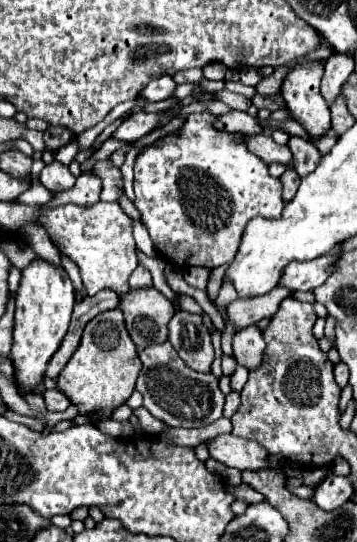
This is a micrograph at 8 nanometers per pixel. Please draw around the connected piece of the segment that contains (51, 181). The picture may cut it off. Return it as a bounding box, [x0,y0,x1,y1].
[40,160,76,194]

